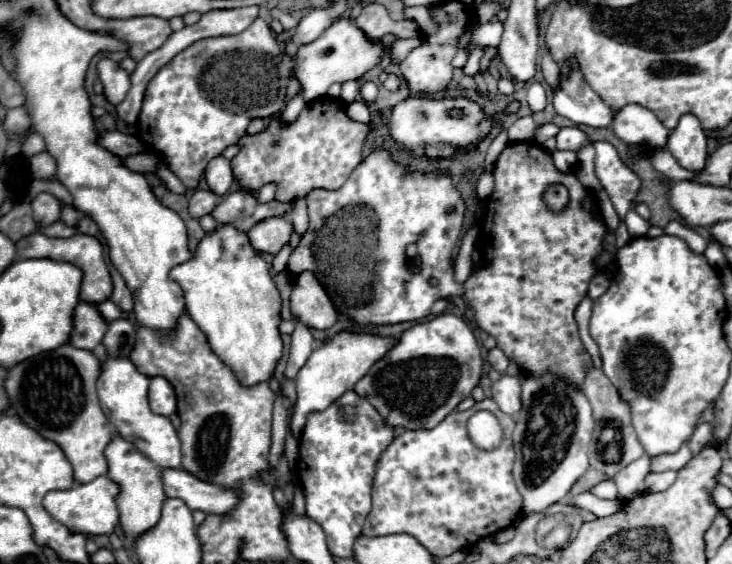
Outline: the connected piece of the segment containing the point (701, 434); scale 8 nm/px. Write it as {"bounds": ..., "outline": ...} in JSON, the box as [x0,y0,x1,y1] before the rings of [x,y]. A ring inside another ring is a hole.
{"bounds":[688,423,712,455],"outline":[[[700,423],[700,425],[694,429],[692,437],[688,439],[688,447],[690,447],[690,451],[696,455],[696,453],[700,453],[702,447],[704,447],[706,443],[710,443],[710,441],[712,441],[712,423]]]}

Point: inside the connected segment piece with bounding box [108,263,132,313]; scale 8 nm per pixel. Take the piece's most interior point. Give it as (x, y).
(122, 297)

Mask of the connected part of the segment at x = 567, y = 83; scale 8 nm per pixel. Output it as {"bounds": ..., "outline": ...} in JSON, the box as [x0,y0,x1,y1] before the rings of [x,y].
{"bounds":[554,61,614,129],"outline":[[[570,61],[570,67],[570,73],[560,75],[562,83],[554,91],[554,109],[576,125],[598,129],[610,127],[614,121],[614,111],[588,87],[588,83],[584,83],[576,61]]]}

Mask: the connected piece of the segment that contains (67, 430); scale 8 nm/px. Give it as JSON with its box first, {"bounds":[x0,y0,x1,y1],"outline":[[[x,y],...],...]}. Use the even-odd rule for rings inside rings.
{"bounds":[4,345,114,483],"outline":[[[64,345],[18,363],[8,371],[8,379],[4,381],[10,403],[16,407],[18,415],[32,429],[40,431],[40,435],[62,447],[66,459],[74,467],[74,479],[78,483],[88,483],[108,473],[104,447],[114,439],[114,427],[98,405],[96,379],[100,373],[102,361],[94,351]]]}

